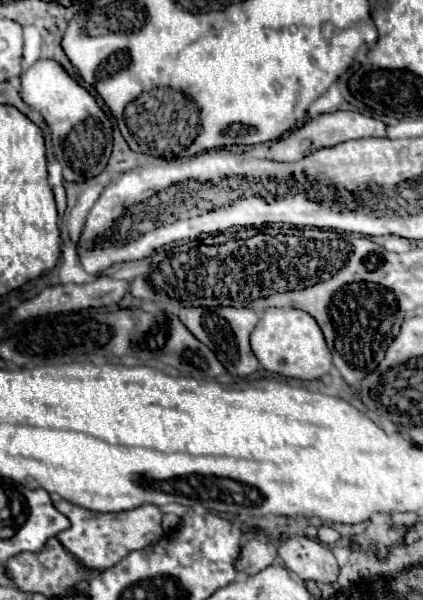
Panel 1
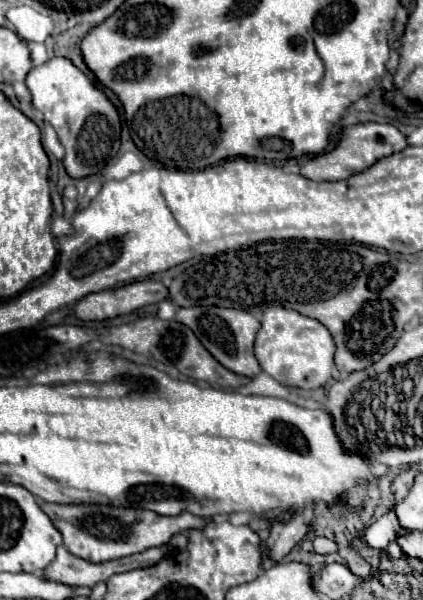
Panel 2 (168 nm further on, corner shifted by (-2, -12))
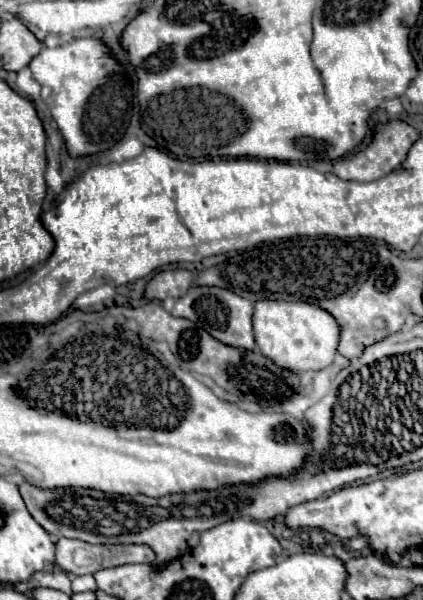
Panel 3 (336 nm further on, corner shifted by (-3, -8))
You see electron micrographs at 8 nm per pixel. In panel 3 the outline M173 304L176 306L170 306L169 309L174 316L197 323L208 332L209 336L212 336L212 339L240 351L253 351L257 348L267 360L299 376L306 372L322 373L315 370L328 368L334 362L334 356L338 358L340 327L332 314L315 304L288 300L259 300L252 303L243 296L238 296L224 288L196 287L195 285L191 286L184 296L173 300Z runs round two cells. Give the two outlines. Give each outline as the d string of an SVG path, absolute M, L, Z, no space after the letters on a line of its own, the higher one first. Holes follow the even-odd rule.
M191 286L184 296L173 300L176 306L170 306L172 314L176 317L185 318L208 332L212 339L218 340L221 344L240 351L253 351L256 349L255 337L253 337L253 315L254 306L250 300L238 296L218 287L196 287Z
M259 300L253 303L253 306L253 337L255 337L256 348L276 366L302 376L306 372L322 373L315 370L328 368L334 362L334 356L338 358L340 327L334 316L323 308L307 302L288 300Z

